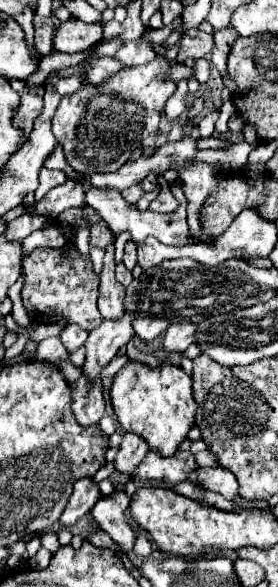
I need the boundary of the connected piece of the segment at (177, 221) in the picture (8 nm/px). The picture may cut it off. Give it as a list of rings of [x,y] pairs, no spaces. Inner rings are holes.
[[[84,183],[86,187],[86,203],[96,209],[96,213],[108,223],[108,227],[112,229],[112,233],[124,233],[128,231],[132,235],[132,241],[134,243],[144,243],[146,237],[156,237],[158,241],[166,243],[166,245],[192,245],[196,243],[194,237],[190,237],[190,229],[188,229],[188,223],[186,223],[186,206],[188,204],[183,190],[176,187],[171,187],[172,194],[177,198],[180,205],[174,213],[168,213],[168,215],[160,215],[160,213],[154,213],[154,211],[138,211],[136,205],[128,203],[122,199],[120,193],[116,193],[116,189],[94,189]]]

